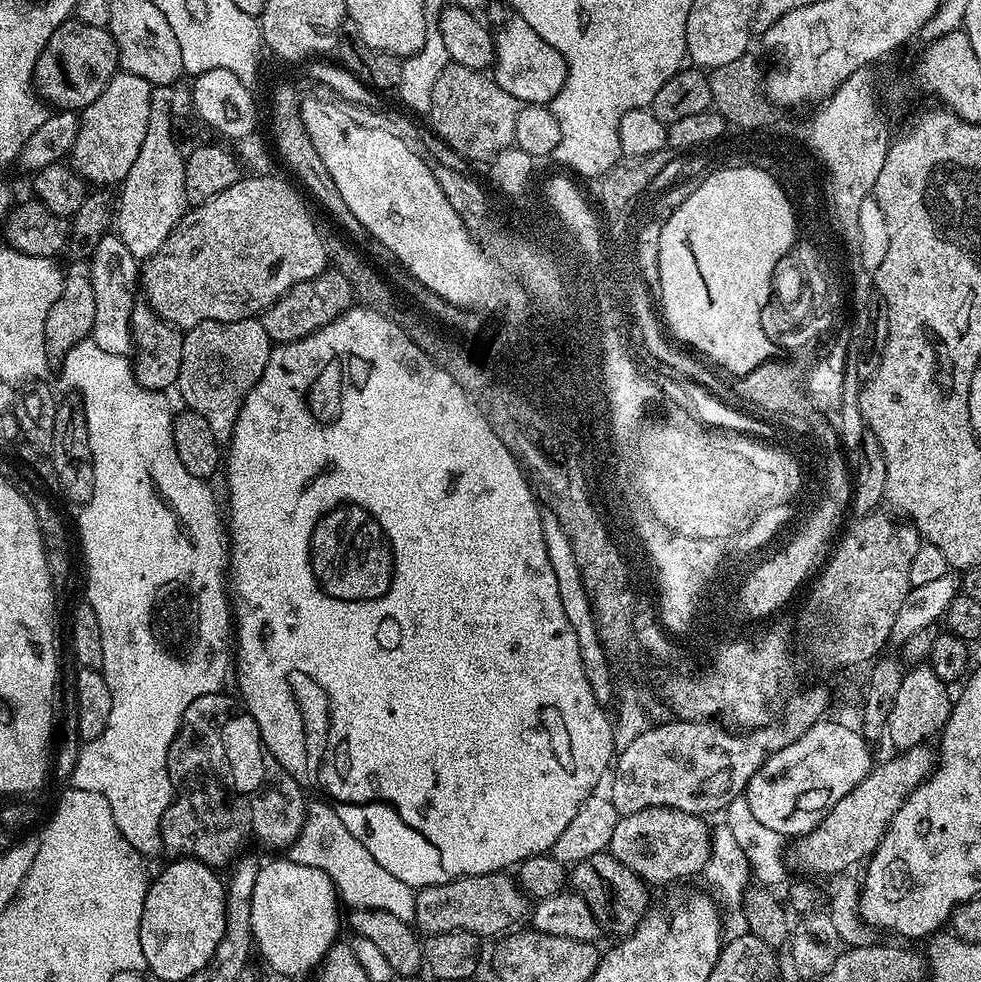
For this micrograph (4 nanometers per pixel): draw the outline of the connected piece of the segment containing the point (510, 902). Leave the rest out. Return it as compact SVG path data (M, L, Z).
M507 871L492 872L489 876L459 876L457 880L445 884L419 889L416 892L414 924L424 934L472 932L481 938L500 938L509 930L515 929L519 925L516 923L523 916L525 919L529 912L529 897L517 881Z

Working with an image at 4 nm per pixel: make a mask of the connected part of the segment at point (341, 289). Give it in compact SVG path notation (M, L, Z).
M326 270L321 276L291 288L285 296L278 298L278 302L274 302L262 313L259 321L272 339L273 345L289 344L306 338L311 332L317 332L322 326L334 322L334 318L341 316L347 308L353 307L353 304L354 293L350 282L340 272Z

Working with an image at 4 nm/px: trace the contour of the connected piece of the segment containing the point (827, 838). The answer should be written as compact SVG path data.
M928 746L909 748L885 764L877 763L857 788L834 802L821 824L795 841L797 866L804 872L827 878L836 873L847 873L848 868L854 867L860 859L861 863L871 856L902 802L906 802L908 795L932 775L934 752L930 749Z

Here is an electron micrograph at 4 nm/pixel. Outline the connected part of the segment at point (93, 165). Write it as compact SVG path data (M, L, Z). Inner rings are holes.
M120 70L106 90L102 90L102 94L94 98L90 106L82 109L78 138L70 153L70 164L85 181L96 186L116 186L126 179L146 135L151 90L152 85L144 78Z

